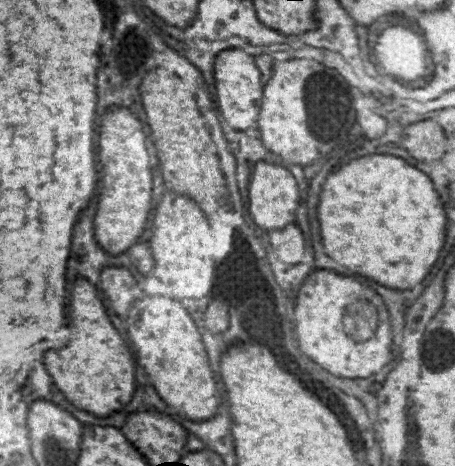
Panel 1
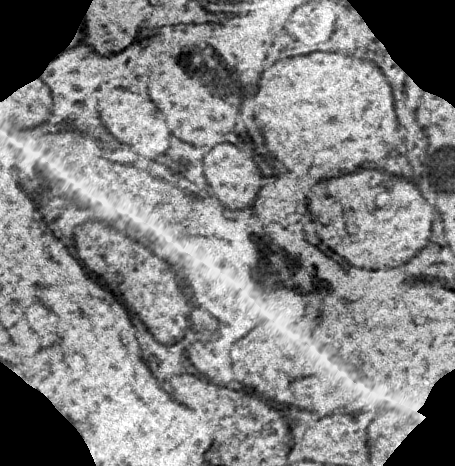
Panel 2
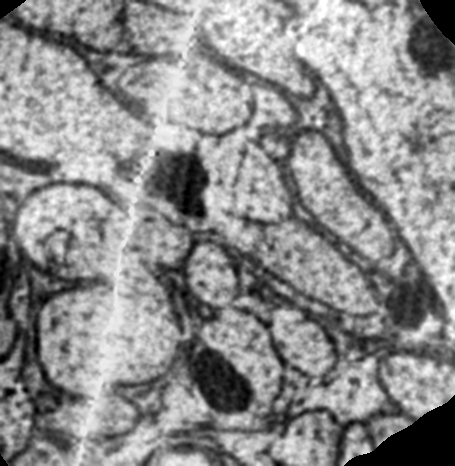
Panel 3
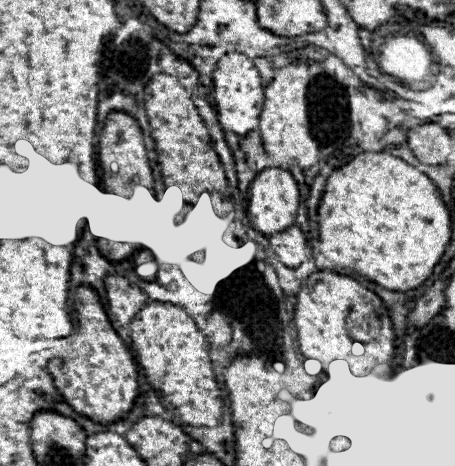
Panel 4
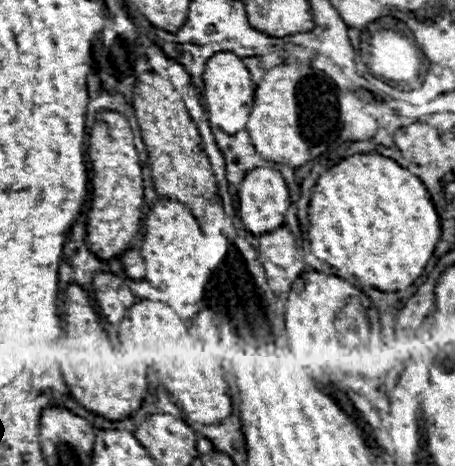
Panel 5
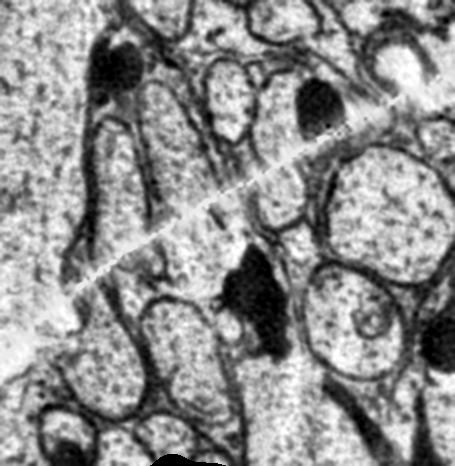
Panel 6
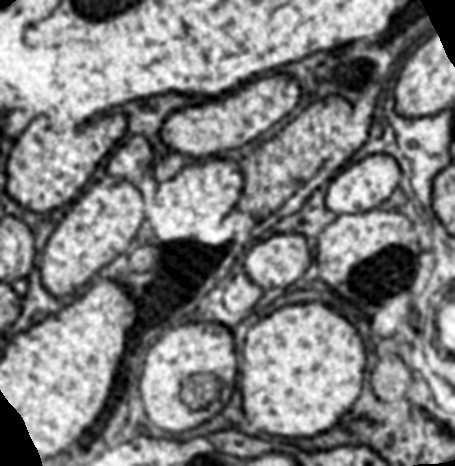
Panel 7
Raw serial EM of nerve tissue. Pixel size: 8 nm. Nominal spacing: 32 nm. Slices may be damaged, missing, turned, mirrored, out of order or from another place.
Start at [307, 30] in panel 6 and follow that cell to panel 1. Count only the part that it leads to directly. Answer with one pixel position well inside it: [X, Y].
[286, 5]

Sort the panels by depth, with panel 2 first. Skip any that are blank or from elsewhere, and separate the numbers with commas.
2, 3, 6, 4, 5, 7, 1

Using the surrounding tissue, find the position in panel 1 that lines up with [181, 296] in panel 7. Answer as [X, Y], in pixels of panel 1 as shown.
[267, 301]

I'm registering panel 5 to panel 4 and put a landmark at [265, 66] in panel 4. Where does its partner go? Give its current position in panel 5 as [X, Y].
[255, 67]

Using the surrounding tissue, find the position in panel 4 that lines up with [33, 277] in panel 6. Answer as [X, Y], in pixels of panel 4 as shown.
[41, 271]

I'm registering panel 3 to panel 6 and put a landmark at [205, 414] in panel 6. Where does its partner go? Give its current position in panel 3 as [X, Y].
[141, 73]

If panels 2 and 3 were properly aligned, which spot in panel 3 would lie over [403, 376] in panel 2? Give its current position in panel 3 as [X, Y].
[61, 72]

